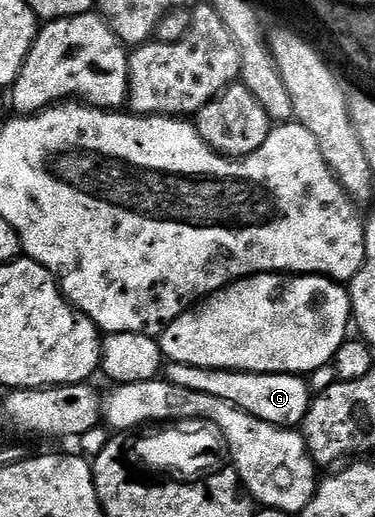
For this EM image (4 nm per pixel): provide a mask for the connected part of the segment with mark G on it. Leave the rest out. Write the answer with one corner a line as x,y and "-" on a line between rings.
168,363
165,378
171,384
185,386
185,390
197,390
197,394
213,394
233,407
240,408
261,422
276,424
278,428
294,429
302,425
313,393
308,381
293,372
235,372
231,368
198,368
188,364

